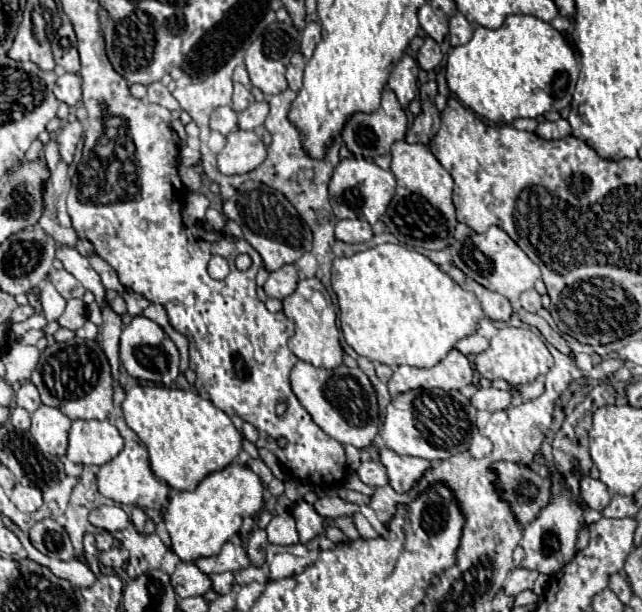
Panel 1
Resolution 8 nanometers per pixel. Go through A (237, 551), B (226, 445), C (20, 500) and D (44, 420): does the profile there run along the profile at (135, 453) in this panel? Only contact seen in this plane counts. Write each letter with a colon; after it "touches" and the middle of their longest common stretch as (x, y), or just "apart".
A: apart
B: touches (146, 450)
C: apart
D: apart

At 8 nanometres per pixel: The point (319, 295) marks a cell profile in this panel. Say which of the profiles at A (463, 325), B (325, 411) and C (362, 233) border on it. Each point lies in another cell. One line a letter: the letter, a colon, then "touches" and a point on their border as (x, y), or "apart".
A: touches (338, 323)
B: touches (318, 366)
C: apart

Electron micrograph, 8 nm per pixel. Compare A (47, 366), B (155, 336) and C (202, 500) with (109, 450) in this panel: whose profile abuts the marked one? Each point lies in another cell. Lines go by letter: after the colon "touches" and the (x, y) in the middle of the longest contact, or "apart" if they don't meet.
A: touches (91, 419)
B: apart
C: apart

